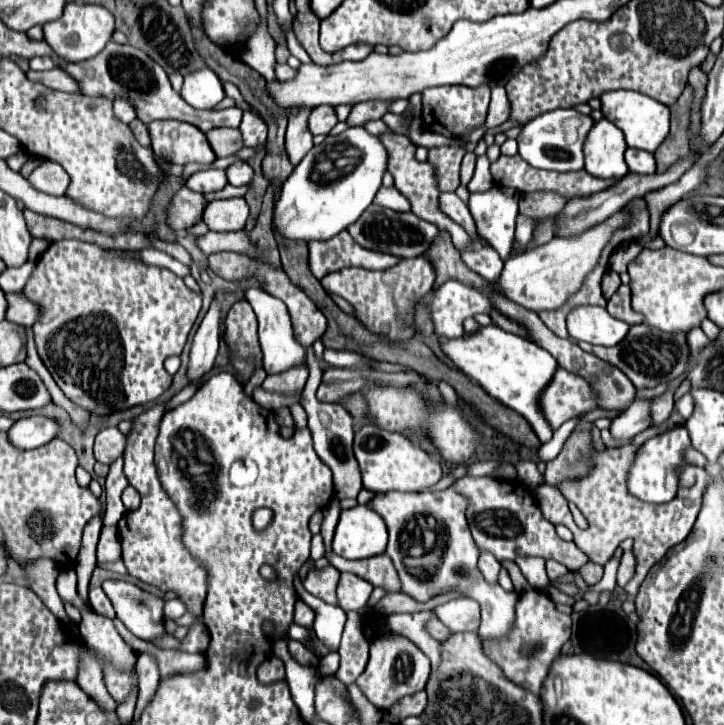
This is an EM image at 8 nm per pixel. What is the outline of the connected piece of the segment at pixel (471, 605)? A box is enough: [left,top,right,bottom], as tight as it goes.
[433,597,479,633]

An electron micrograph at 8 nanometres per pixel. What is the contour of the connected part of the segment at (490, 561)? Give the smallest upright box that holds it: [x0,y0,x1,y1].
[479,549,501,583]

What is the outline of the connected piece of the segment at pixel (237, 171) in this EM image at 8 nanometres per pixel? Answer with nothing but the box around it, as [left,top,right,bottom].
[227,161,253,187]

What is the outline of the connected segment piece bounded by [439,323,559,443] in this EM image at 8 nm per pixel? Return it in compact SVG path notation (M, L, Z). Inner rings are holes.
M493 323L477 329L475 333L465 333L457 339L439 337L439 345L443 353L453 361L453 365L461 369L471 381L479 383L491 397L499 399L503 405L521 413L531 423L541 443L547 443L551 439L553 431L551 427L547 427L547 421L539 411L539 391L547 387L551 375L555 375L555 369L559 365L543 347L519 335L507 333Z

